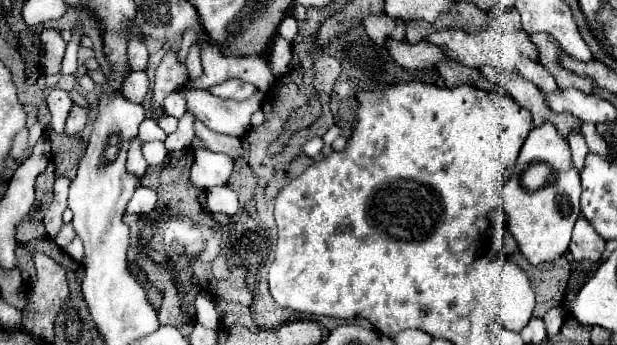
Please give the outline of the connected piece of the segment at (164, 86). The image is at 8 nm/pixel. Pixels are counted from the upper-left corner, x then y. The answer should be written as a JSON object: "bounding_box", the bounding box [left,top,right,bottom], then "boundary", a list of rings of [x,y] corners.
{"bounding_box":[152,52,188,122],"boundary":[[[168,52],[162,60],[162,64],[158,66],[156,70],[156,80],[154,80],[154,88],[152,88],[152,118],[158,122],[162,118],[160,114],[160,108],[162,108],[162,102],[164,98],[176,90],[176,86],[180,86],[184,80],[188,80],[188,72],[186,72],[186,66],[182,66],[178,60],[176,60],[176,54],[174,52]]]}

